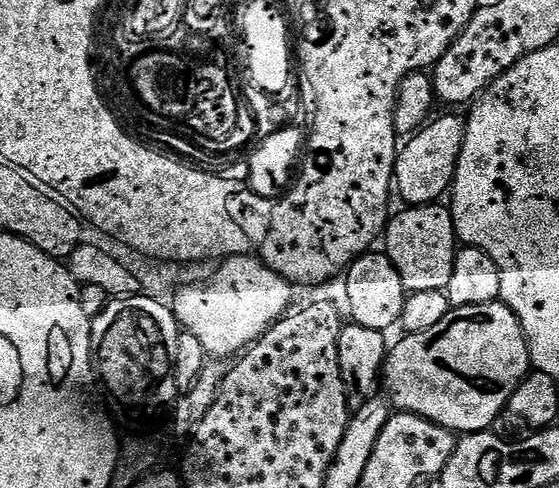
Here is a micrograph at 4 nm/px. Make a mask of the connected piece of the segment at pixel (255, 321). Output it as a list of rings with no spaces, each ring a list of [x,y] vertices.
[[[249,253],[247,255],[232,255],[229,259],[223,260],[223,262],[219,264],[216,278],[213,279],[212,282],[201,283],[199,286],[181,287],[181,289],[171,296],[170,301],[172,314],[175,315],[176,321],[180,324],[181,328],[183,328],[185,332],[193,334],[194,337],[198,337],[198,342],[202,345],[202,349],[205,350],[208,357],[216,361],[224,361],[227,360],[227,355],[236,357],[247,351],[248,348],[251,347],[253,343],[257,343],[279,319],[283,319],[285,315],[289,314],[290,308],[293,306],[293,304],[291,305],[292,291],[294,291],[293,284],[286,282],[285,279],[280,278],[279,275],[269,271],[268,268],[265,267],[263,259],[257,257],[255,254]]]

